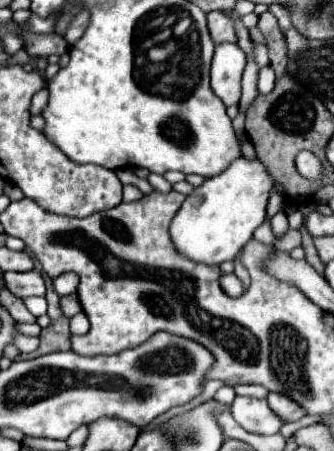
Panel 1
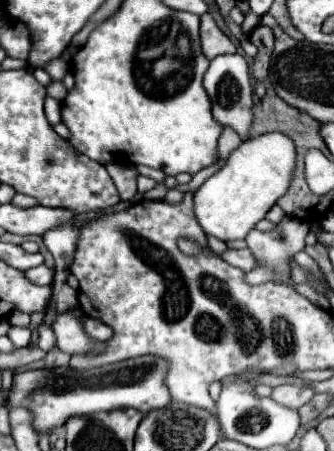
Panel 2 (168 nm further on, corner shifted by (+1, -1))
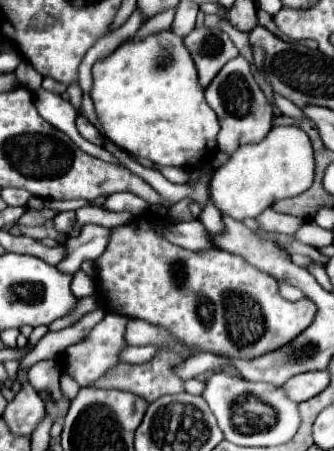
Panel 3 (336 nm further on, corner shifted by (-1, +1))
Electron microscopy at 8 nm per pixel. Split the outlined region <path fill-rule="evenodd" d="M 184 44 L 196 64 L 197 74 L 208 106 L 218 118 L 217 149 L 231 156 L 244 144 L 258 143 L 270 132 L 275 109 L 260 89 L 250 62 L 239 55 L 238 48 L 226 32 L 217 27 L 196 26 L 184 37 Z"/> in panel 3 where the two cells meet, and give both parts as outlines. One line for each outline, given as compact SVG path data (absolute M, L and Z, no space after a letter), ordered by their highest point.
M196 26L184 37L184 44L196 64L203 89L208 87L224 63L239 55L238 48L226 32L217 27Z
M238 55L224 63L224 67L221 67L212 82L208 83L208 87L205 87L206 103L214 110L220 126L217 149L230 156L244 144L254 144L263 140L273 127L271 123L275 109L258 82L254 80L252 72L250 62Z

